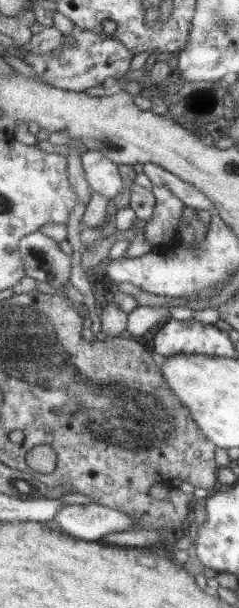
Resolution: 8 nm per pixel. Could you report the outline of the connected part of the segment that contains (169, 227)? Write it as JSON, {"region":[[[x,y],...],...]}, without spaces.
{"region":[[[152,186],[150,190],[155,197],[155,206],[150,219],[144,223],[144,239],[154,248],[175,234],[179,215],[186,207],[167,187]]]}

